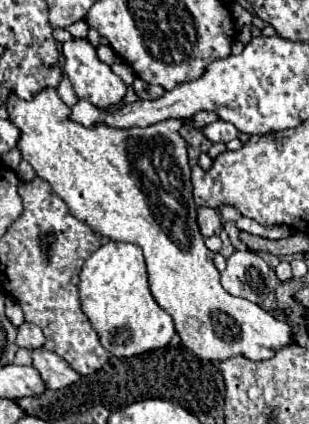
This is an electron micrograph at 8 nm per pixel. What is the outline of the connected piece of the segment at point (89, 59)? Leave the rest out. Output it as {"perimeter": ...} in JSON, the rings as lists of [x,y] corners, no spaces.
{"perimeter":[[[71,39],[71,41],[65,41],[63,43],[63,57],[65,57],[65,65],[63,65],[63,71],[65,75],[71,79],[73,83],[73,89],[75,89],[75,95],[77,99],[85,99],[89,101],[91,105],[99,107],[99,109],[115,109],[123,103],[123,97],[127,93],[127,85],[123,83],[121,77],[117,77],[109,65],[101,63],[97,59],[97,53],[95,53],[95,47],[87,41],[87,39]]]}

